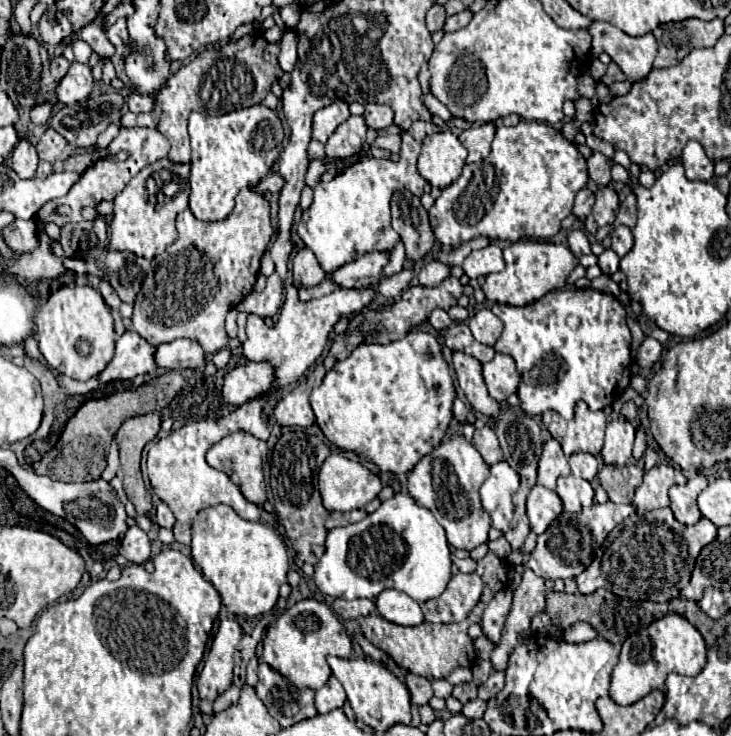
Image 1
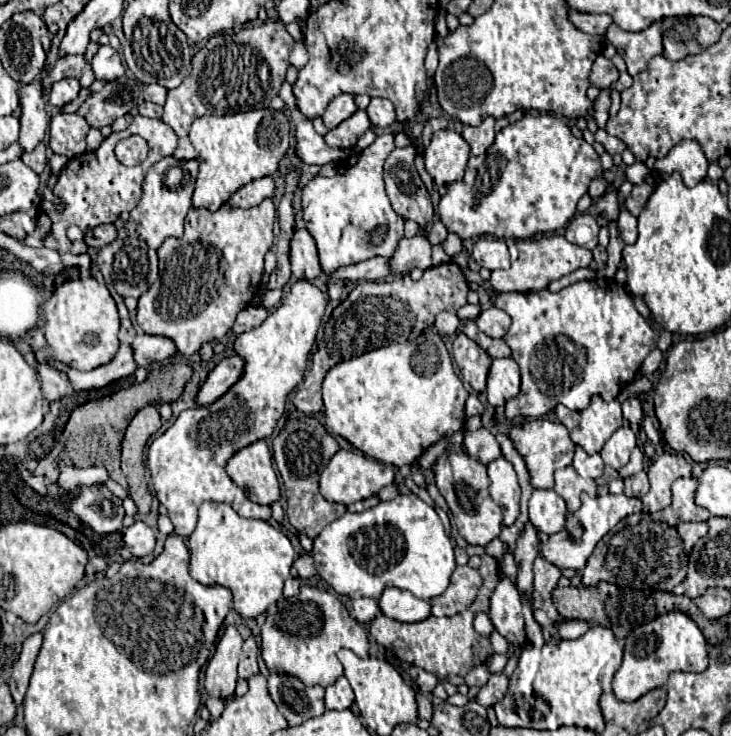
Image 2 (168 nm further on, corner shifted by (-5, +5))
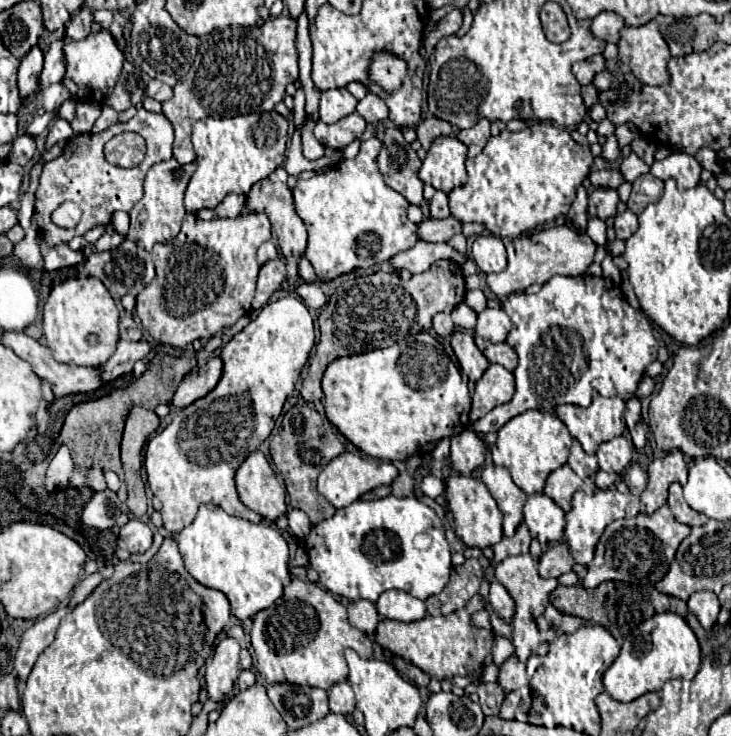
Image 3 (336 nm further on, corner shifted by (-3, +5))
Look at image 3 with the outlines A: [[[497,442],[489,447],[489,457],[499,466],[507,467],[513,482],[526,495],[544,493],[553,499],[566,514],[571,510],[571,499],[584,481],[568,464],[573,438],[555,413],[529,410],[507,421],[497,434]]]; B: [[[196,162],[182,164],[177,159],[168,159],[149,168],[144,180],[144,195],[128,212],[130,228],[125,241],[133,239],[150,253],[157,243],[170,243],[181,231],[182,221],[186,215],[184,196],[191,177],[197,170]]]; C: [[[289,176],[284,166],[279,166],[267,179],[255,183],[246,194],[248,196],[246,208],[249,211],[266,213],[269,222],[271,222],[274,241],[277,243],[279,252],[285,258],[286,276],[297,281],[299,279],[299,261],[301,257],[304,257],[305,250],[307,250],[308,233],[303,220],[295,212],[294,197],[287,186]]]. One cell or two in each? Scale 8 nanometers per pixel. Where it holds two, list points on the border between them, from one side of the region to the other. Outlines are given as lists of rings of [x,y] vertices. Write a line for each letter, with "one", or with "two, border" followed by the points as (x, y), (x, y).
A: two, border (567, 464), (557, 467), (546, 478), (544, 491)
B: one
C: one

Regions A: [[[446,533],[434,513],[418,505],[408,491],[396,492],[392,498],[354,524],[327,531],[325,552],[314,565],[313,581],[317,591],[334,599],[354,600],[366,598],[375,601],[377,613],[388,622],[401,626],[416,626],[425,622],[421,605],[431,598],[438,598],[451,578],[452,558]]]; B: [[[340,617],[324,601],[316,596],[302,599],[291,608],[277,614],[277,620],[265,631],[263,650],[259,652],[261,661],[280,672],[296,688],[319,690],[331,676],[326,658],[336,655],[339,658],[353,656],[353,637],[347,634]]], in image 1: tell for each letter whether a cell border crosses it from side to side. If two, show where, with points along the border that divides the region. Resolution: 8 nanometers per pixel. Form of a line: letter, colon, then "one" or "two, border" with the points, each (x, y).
A: two, border (375, 600), (384, 589), (393, 588), (407, 593), (420, 605)
B: one

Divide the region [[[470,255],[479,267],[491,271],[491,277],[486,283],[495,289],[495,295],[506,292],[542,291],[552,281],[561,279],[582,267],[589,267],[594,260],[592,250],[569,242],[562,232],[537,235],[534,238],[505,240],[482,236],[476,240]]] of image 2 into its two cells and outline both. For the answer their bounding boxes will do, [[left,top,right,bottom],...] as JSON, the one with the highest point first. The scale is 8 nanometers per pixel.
[[486,232,594,295],[470,236,510,271]]

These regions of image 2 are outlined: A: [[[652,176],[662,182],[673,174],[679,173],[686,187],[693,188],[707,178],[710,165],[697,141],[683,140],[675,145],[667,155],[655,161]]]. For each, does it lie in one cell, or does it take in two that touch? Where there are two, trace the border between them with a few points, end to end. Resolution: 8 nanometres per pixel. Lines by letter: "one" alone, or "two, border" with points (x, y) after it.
A: one

